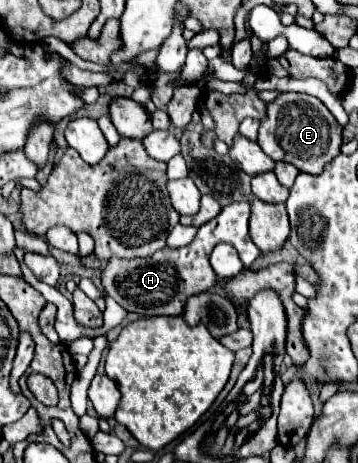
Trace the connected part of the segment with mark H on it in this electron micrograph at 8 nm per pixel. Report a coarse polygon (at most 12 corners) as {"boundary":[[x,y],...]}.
{"boundary":[[249,202],[229,204],[193,242],[111,260],[103,288],[129,312],[181,314],[207,290],[215,244],[245,266]]}

